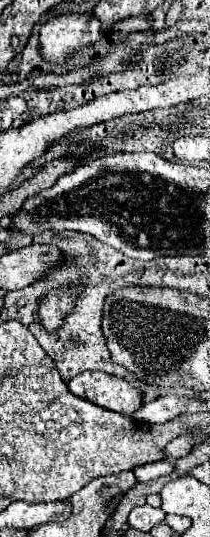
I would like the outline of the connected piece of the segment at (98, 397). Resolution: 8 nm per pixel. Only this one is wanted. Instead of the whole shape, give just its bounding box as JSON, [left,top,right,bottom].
[68,371,142,415]

